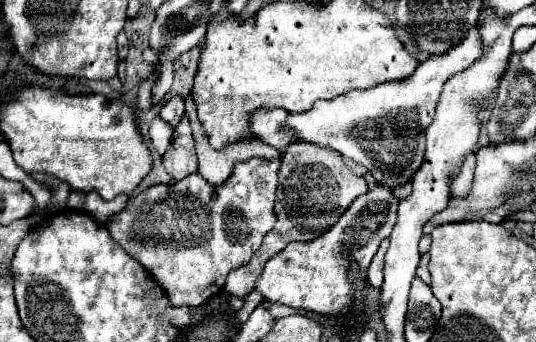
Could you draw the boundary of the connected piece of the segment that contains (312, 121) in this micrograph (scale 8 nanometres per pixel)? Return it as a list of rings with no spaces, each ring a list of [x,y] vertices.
[[[473,26],[467,34],[467,38],[463,42],[459,42],[459,46],[455,46],[451,52],[439,56],[439,58],[427,58],[425,62],[421,62],[415,72],[409,78],[403,78],[401,82],[387,82],[387,84],[379,84],[371,90],[351,90],[347,94],[341,94],[333,100],[319,100],[315,102],[315,106],[307,112],[301,114],[289,114],[287,118],[287,128],[291,132],[295,132],[297,140],[301,142],[315,142],[319,146],[331,146],[333,150],[341,152],[347,158],[353,158],[355,162],[363,164],[377,182],[387,182],[391,188],[397,184],[403,184],[411,178],[411,174],[415,174],[415,170],[421,166],[423,162],[423,154],[425,154],[425,128],[431,124],[433,114],[435,114],[435,106],[439,100],[439,94],[443,90],[443,84],[455,76],[457,72],[465,70],[467,66],[471,66],[481,54],[481,46],[479,46],[479,34],[477,34],[477,26]]]

